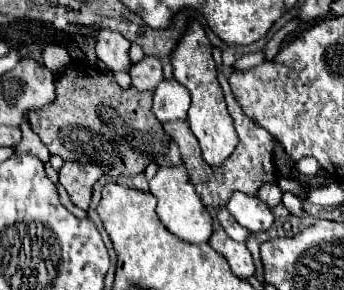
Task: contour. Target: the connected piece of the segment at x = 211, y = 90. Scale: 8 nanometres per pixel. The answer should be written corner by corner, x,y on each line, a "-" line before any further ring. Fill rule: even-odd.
199,22
189,24
187,32
181,38
181,44
177,44
177,48
173,50
171,66
173,66
175,80
181,82
191,94
191,108
189,108
187,120
189,120
193,134
197,136
197,140
201,144
203,160
209,166
221,166
231,156
231,152
235,150
239,136
235,132
233,118
227,112
227,106
223,100
223,90
217,82
217,68
215,68
215,62
211,58
209,40
207,40
205,30

